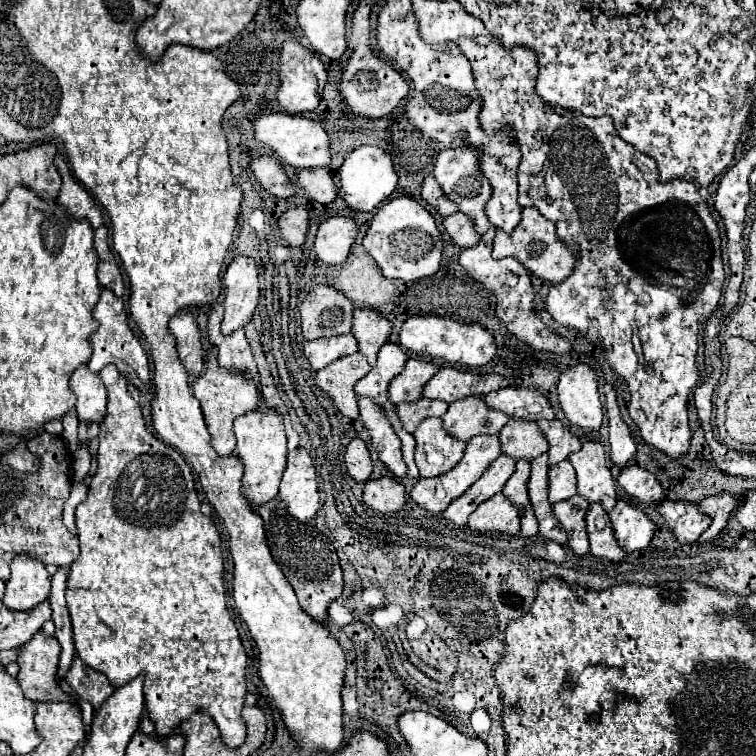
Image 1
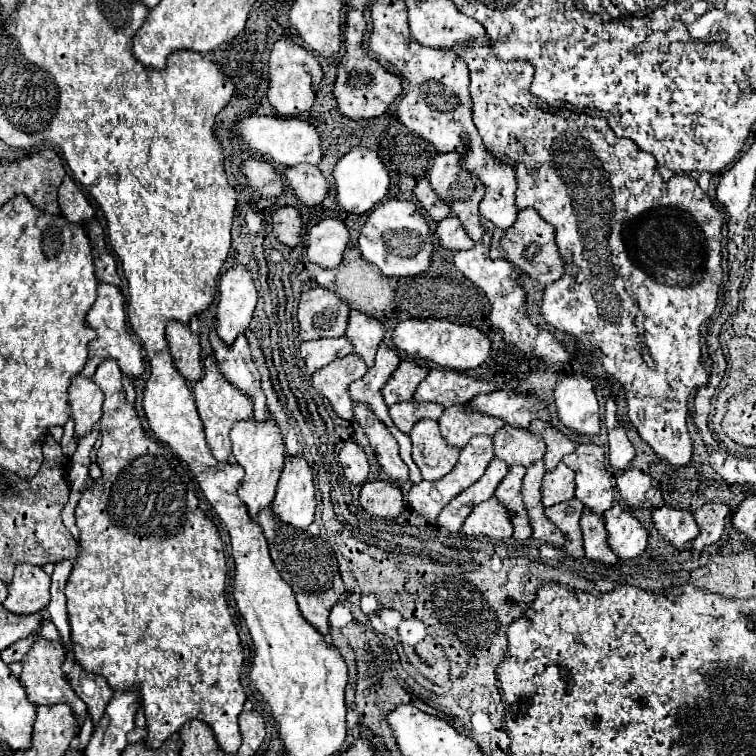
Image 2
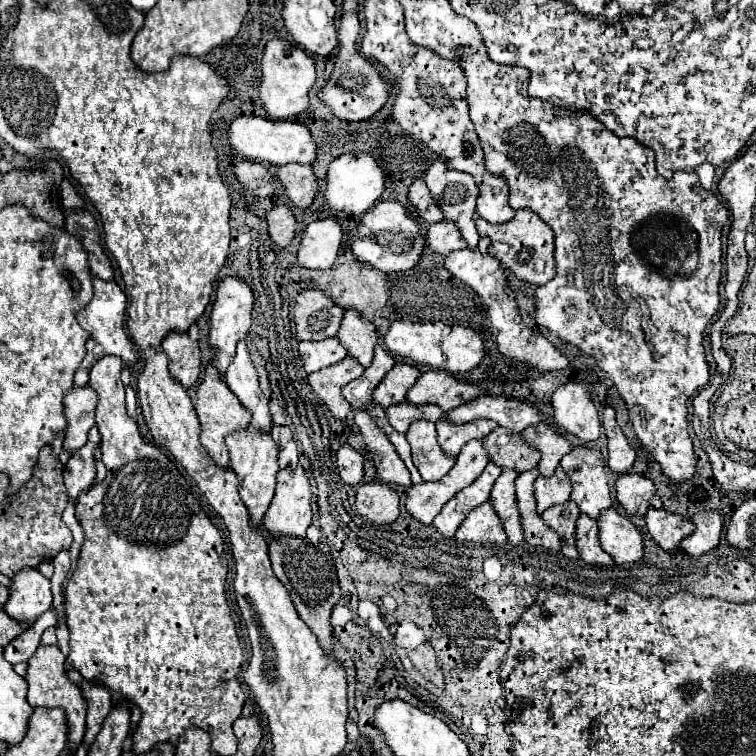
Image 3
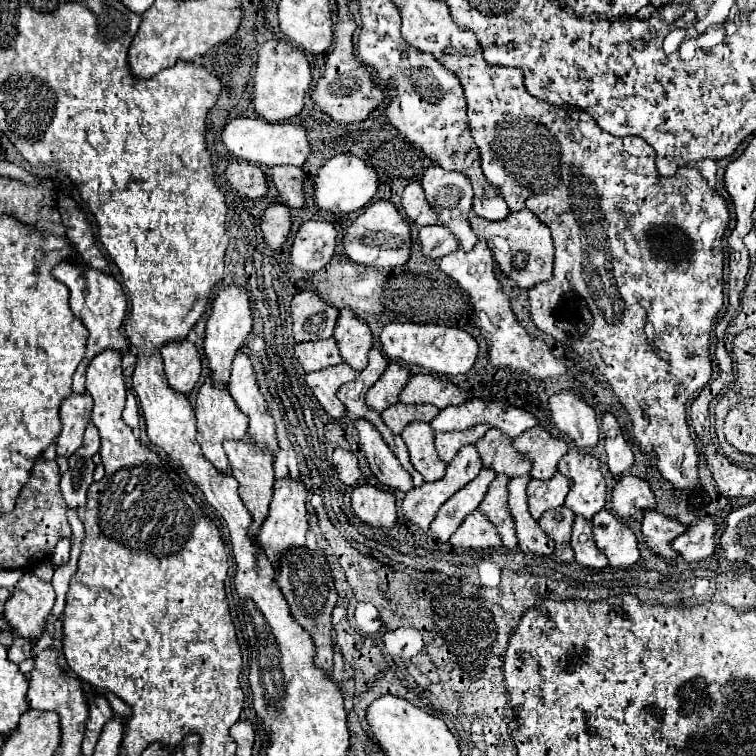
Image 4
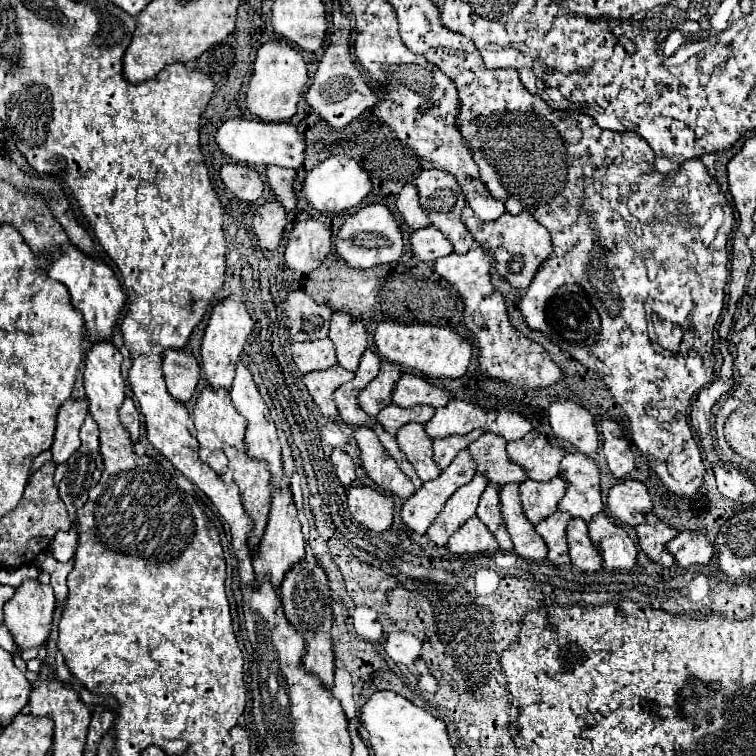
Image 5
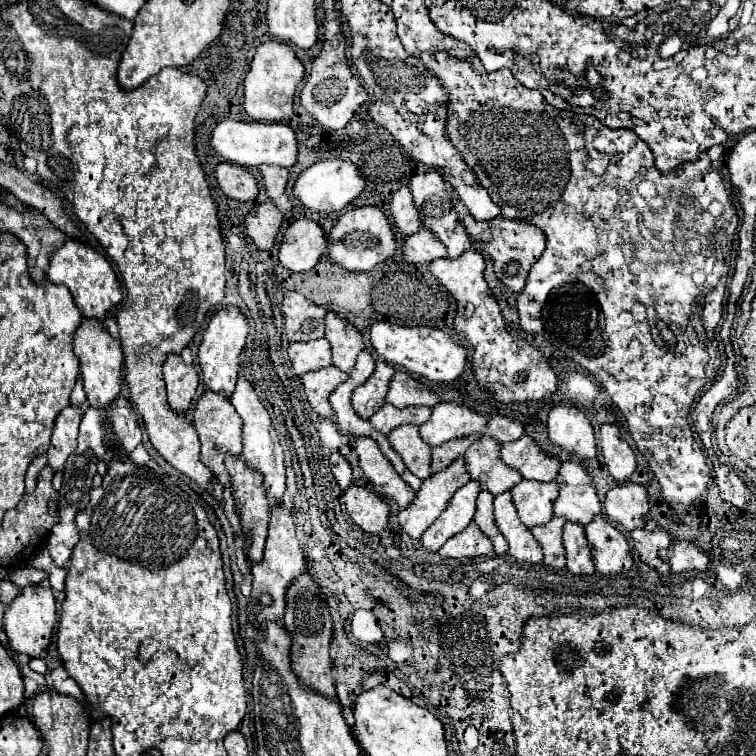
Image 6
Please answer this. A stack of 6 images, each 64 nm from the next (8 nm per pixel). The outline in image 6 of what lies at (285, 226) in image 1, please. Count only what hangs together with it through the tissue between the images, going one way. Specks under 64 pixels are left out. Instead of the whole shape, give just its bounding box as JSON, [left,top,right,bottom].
[244,202,284,251]

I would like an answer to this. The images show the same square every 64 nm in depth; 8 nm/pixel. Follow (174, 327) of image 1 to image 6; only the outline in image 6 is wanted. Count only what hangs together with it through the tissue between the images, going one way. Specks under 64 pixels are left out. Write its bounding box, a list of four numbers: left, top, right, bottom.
[164,356,198,414]

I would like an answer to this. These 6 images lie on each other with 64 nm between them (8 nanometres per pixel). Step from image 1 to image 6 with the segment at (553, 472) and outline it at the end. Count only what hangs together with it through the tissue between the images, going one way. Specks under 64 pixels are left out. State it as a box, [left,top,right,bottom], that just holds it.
[510,480,556,530]

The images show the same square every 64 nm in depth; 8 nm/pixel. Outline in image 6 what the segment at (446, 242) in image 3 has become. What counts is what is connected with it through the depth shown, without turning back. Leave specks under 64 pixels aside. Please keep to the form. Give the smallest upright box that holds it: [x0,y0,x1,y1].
[402,230,446,264]

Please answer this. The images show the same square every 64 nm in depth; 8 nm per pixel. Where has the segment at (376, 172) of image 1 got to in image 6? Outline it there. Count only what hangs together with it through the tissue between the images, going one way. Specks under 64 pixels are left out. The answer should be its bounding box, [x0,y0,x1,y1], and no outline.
[292,160,364,214]

